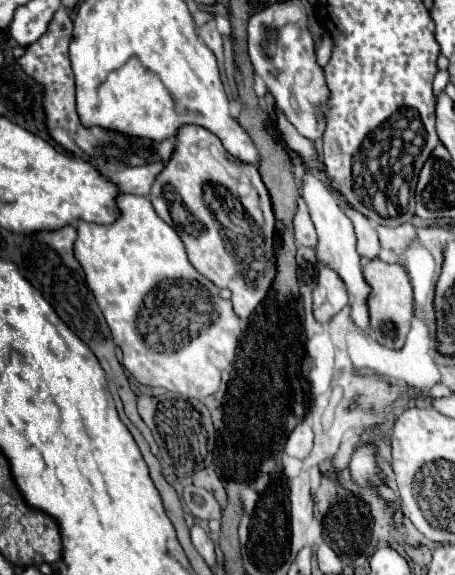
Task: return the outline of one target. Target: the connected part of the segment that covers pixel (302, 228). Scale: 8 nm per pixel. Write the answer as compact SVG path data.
M304 204L298 206L298 212L294 216L294 230L296 230L296 244L298 246L316 248L316 244L318 244L316 230L314 230L314 224L308 216L308 208Z

